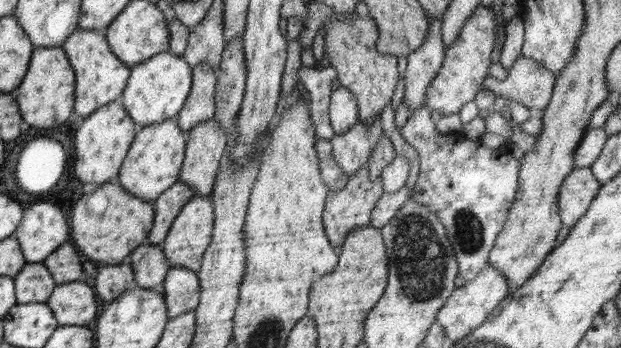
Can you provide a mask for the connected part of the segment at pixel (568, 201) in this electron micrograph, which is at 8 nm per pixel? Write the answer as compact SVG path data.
M574 168L564 177L558 197L558 212L563 226L572 228L590 208L601 185L588 168Z

